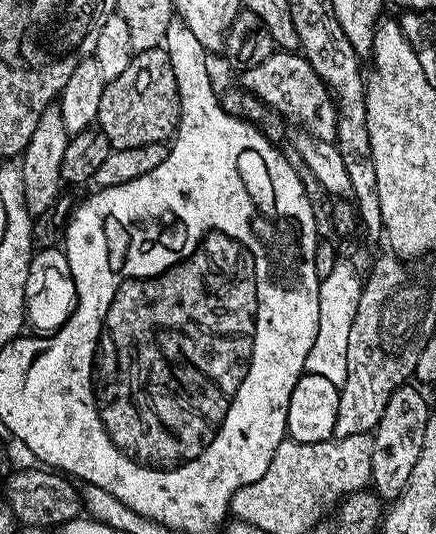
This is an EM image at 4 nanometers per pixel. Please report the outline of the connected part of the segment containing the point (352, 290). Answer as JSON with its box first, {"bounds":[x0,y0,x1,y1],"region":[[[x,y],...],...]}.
{"bounds":[306,261,363,388],"region":[[[338,261],[330,272],[321,276],[318,285],[320,297],[320,321],[316,341],[312,341],[312,349],[306,358],[306,371],[319,375],[332,385],[341,388],[348,377],[348,329],[352,329],[352,317],[356,317],[356,305],[360,305],[363,276],[353,267],[353,262]]]}

